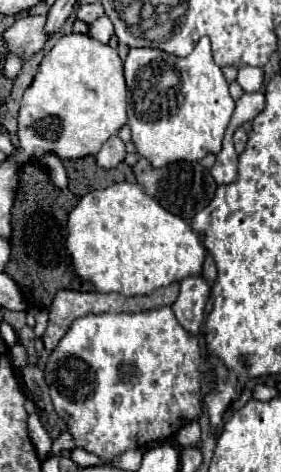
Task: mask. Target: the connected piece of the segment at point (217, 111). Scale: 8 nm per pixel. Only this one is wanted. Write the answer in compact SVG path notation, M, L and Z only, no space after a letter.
M202 37L188 57L176 57L160 49L130 49L124 61L124 75L128 87L128 125L136 151L146 157L154 167L174 161L200 161L208 153L222 149L226 127L234 113L234 99L228 93L228 81L222 69L214 63L210 39Z

